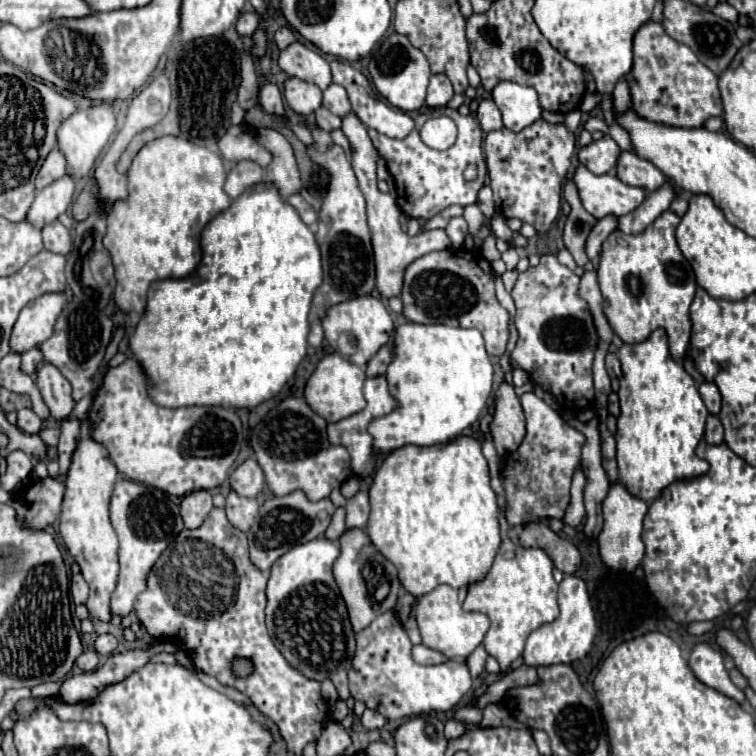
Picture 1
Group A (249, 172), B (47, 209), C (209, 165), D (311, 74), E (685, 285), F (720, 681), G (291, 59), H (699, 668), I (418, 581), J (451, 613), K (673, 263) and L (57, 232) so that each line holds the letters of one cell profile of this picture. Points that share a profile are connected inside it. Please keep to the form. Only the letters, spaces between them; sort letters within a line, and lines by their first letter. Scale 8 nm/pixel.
A
B
C
D G
E K
F H
I
J
L

